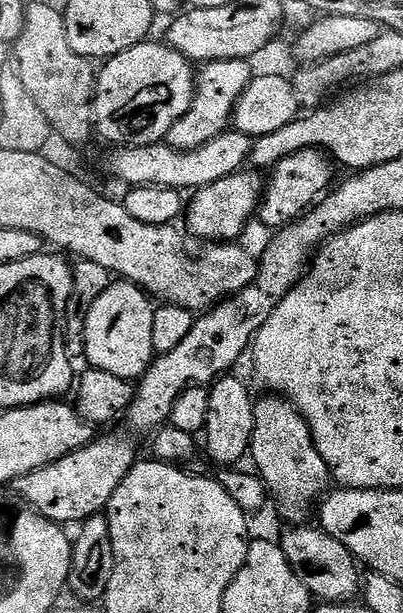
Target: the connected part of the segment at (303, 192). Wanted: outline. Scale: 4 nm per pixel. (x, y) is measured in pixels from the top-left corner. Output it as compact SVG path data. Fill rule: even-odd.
M302 149L281 159L266 178L263 200L257 210L257 221L268 225L271 231L278 231L302 217L332 188L331 165L332 158L318 149Z

